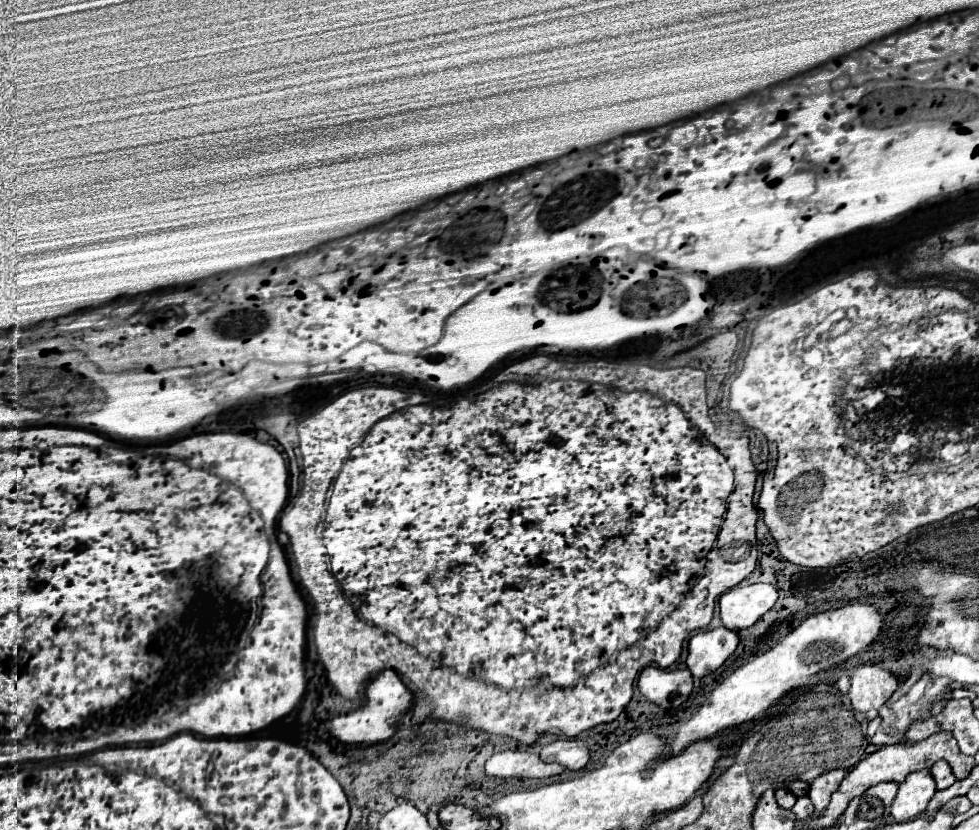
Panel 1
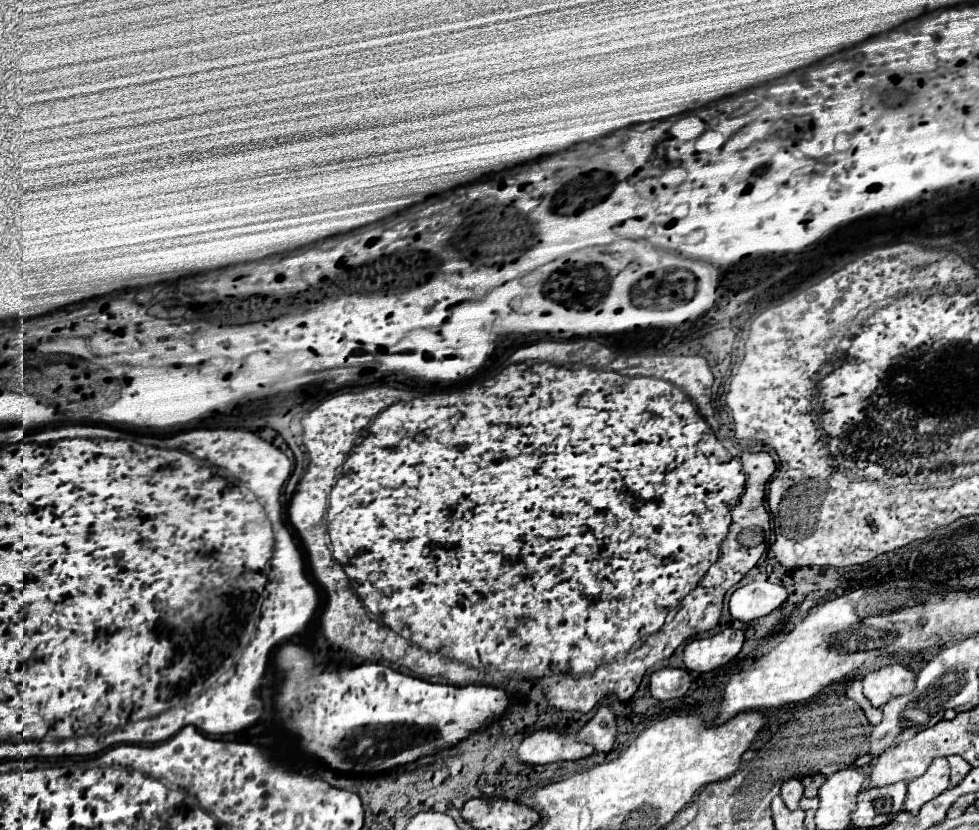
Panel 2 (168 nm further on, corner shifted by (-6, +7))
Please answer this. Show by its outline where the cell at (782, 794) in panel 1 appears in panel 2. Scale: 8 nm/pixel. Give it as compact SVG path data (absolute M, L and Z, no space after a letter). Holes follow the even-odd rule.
M793 778L793 780L785 782L781 786L781 798L783 798L783 802L785 802L785 806L789 810L797 810L799 808L799 802L803 798L803 784L801 784L801 780Z

